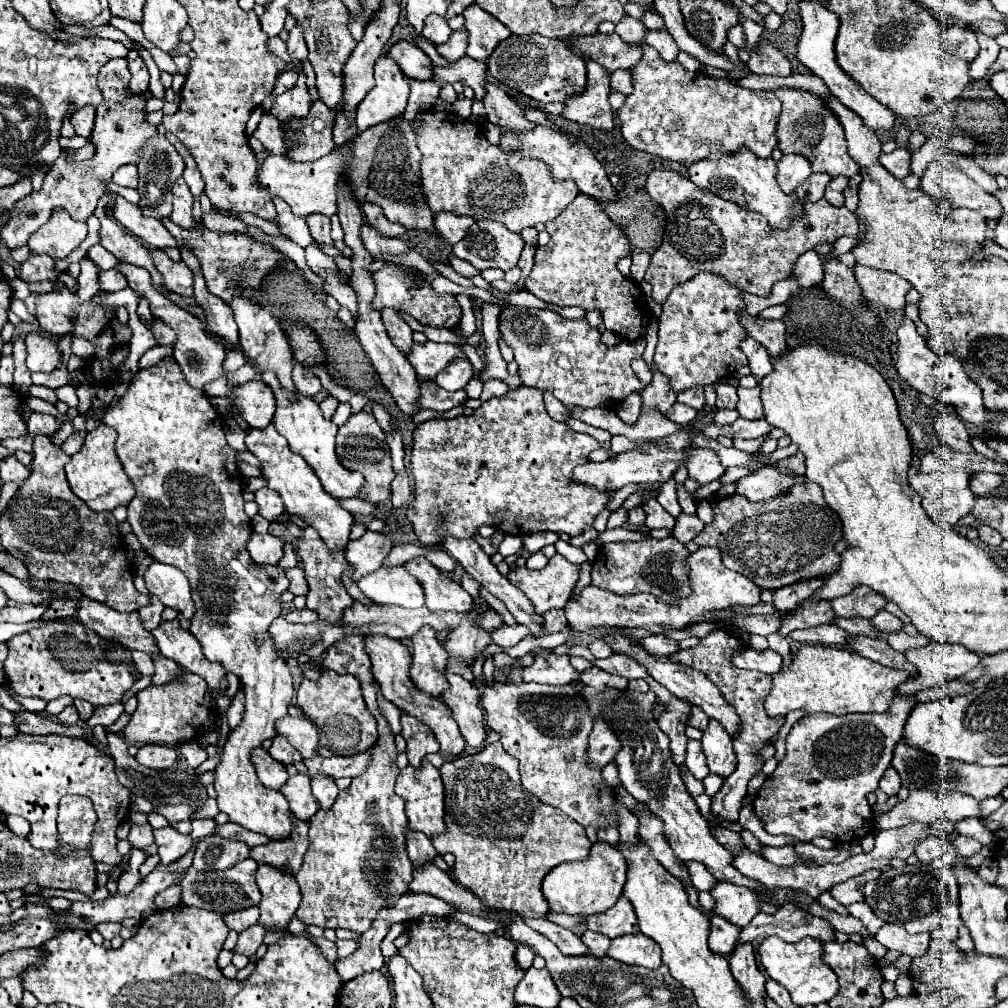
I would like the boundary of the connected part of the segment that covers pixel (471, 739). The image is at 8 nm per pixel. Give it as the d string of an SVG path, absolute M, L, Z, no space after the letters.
M445 671L445 679L449 683L449 689L445 689L441 697L443 703L451 709L453 719L457 721L465 743L471 747L485 745L487 729L485 729L485 715L479 705L477 687L473 687L461 675L453 675L447 671Z

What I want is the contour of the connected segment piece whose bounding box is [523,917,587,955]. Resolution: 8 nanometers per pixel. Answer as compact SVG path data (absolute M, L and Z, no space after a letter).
M523 917L523 921L537 933L545 935L547 939L551 939L565 955L585 955L587 953L587 945L579 939L579 935L575 935L569 929L563 929L551 921L547 921L545 917L533 919L533 917Z

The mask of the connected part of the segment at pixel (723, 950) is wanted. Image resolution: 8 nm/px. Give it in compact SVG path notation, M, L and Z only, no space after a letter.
M719 915L711 917L711 927L709 927L709 949L717 955L729 957L737 945L741 929L733 923L727 923Z

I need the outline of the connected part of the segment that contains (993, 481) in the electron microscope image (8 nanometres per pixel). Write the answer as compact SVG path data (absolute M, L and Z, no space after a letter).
M973 473L973 481L969 481L969 487L975 495L987 495L999 485L999 481L1001 477L995 473Z

